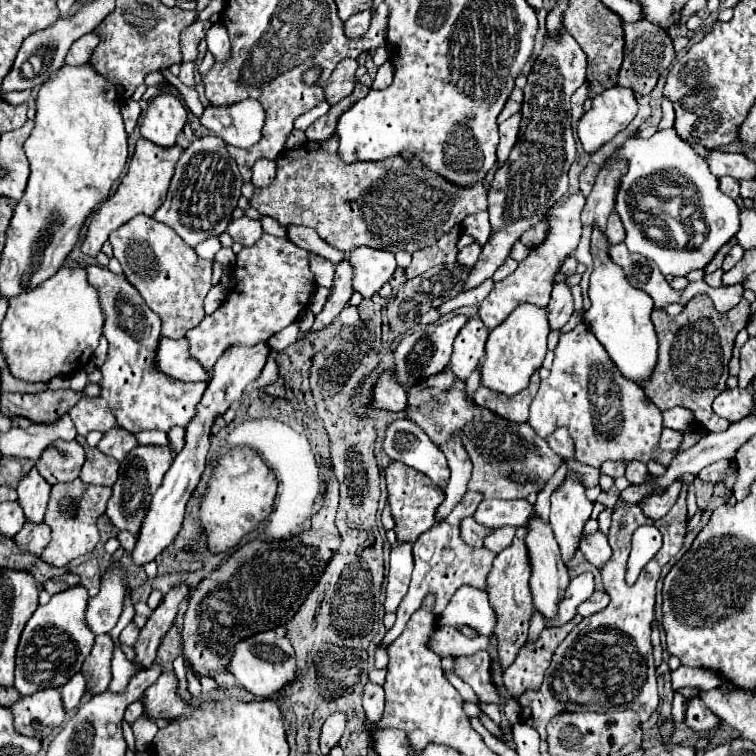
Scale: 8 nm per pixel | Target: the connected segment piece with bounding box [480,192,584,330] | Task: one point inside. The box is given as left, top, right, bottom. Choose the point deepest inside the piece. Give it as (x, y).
(532, 281)

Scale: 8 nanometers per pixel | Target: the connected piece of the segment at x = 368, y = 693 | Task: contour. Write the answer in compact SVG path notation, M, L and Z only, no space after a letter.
M366 682L362 706L364 706L364 712L366 712L368 722L376 724L378 718L382 716L382 710L384 710L384 690L378 684Z

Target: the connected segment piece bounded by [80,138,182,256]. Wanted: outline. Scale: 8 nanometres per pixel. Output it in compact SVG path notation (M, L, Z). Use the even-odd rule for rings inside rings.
M140 138L136 142L136 150L134 150L134 156L128 164L128 172L122 178L120 186L116 188L114 196L104 200L98 206L98 210L94 210L94 214L90 216L88 232L86 232L86 238L80 246L82 254L96 256L100 252L102 244L108 240L112 230L120 228L122 224L126 224L128 220L132 220L138 214L152 216L158 210L160 202L166 198L166 190L168 190L168 184L170 184L170 174L174 174L174 162L178 162L180 154L182 154L182 150L178 146L160 148L160 146L154 146L152 142L146 142L144 138Z

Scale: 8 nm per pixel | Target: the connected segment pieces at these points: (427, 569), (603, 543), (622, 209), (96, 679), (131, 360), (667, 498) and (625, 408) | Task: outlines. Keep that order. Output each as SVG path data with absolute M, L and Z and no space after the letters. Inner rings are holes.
M466 492L466 496L456 504L456 508L450 512L448 518L444 518L442 522L434 524L430 530L426 530L414 544L412 544L412 550L414 550L414 572L412 572L412 582L410 582L410 588L408 588L408 594L402 598L398 610L396 610L396 622L394 626L386 632L382 644L388 646L392 644L404 630L404 626L408 624L412 612L420 610L422 608L422 602L428 594L432 594L436 600L434 600L434 614L440 614L444 608L446 608L446 602L452 598L452 594L468 584L468 586L474 586L474 588L486 588L486 574L490 572L492 568L492 560L496 554L492 554L488 548L478 548L478 550L470 550L470 546L466 546L460 538L460 522L462 518L466 516L472 516L474 510L478 508L480 500L484 496L478 494L478 492Z
M594 532L594 534L584 536L582 542L580 542L580 552L596 568L604 566L610 560L610 554L612 554L612 550L608 546L608 540L606 540L606 536L602 532Z
M672 128L658 130L652 138L630 138L626 144L614 151L606 163L614 164L618 156L628 160L628 174L622 180L622 186L616 196L616 212L620 214L624 228L626 228L624 244L628 246L630 252L638 252L638 254L644 254L646 258L652 258L664 276L666 274L684 276L692 270L704 268L716 256L716 252L730 238L734 238L736 232L740 230L740 218L738 218L740 208L736 206L736 202L732 198L728 198L726 194L722 194L718 190L718 178L714 174L710 174L706 160L700 158L688 142L682 142ZM660 170L674 170L680 176L684 176L686 178L686 198L694 196L694 208L686 206L686 250L666 248L666 246L660 246L658 242L646 238L644 230L640 228L638 222L634 222L634 216L632 216L632 208L630 208L632 188L636 186L638 180L658 174ZM696 192L698 192L698 202L696 202Z
M108 634L96 636L92 652L82 662L80 672L86 678L86 692L90 692L90 694L102 694L108 690L108 684L112 680L112 672L110 672L112 644L114 642Z
M88 266L88 282L96 286L100 294L100 304L106 314L104 324L104 336L108 340L108 358L100 366L102 380L100 380L100 394L96 398L82 398L68 414L76 426L76 432L80 436L86 436L90 430L108 432L112 428L122 428L126 432L142 432L142 430L162 430L168 432L172 426L182 426L190 422L190 418L196 414L196 406L206 390L206 382L180 382L172 380L164 372L156 368L156 350L160 342L160 318L142 302L142 296L132 290L132 286L122 278L122 274L112 274L106 268L100 266Z
M674 482L668 486L668 490L662 494L662 496L650 496L650 498L644 498L638 502L638 506L642 508L642 512L656 520L656 518L662 518L668 514L670 506L676 502L678 498L678 490L680 490L680 482Z
M578 324L572 332L560 336L550 376L540 382L538 394L530 404L528 424L544 440L556 426L568 426L576 444L576 460L594 468L600 468L604 460L656 460L668 466L676 456L674 452L656 454L662 412L644 396L644 390L636 382L620 374L586 324ZM596 370L604 370L606 374L592 386Z

